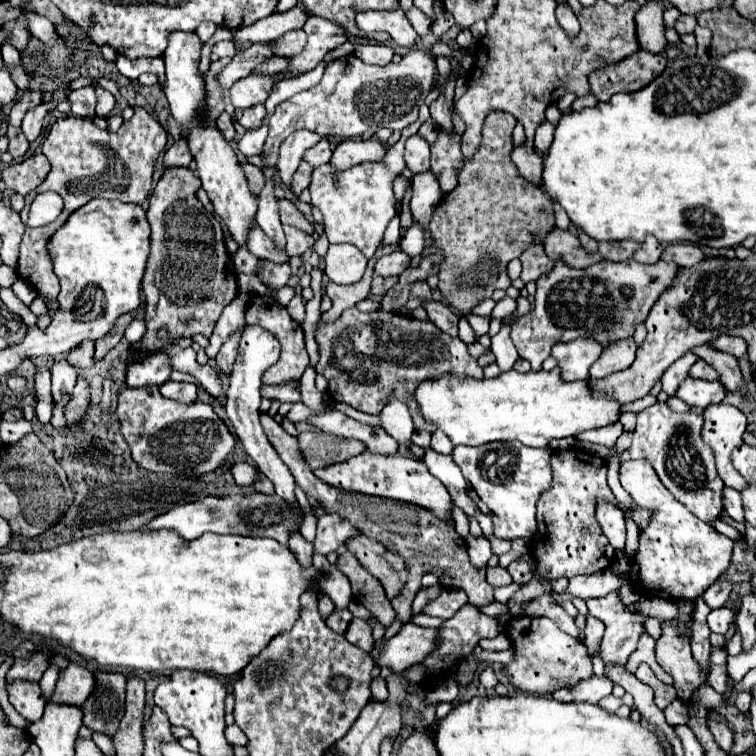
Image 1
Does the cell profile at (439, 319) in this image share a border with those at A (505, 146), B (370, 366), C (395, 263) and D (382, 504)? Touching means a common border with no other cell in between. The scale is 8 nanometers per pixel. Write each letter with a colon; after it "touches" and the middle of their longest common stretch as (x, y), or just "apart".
A: touches (451, 307)
B: touches (442, 330)
C: apart
D: apart

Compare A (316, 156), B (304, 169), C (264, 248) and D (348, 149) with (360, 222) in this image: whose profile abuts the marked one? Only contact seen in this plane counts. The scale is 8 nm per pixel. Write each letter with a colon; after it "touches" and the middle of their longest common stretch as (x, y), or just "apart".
A: touches (322, 164)
B: touches (311, 178)
C: apart
D: touches (358, 163)

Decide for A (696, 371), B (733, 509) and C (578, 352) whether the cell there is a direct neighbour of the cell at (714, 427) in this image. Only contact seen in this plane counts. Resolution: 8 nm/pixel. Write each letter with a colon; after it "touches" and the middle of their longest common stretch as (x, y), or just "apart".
A: apart
B: touches (733, 488)
C: apart

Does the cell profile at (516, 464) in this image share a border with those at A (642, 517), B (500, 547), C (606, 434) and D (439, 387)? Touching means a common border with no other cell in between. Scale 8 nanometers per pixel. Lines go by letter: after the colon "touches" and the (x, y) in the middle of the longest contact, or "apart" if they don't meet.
A: touches (540, 494)
B: touches (502, 537)
C: apart
D: touches (501, 440)

